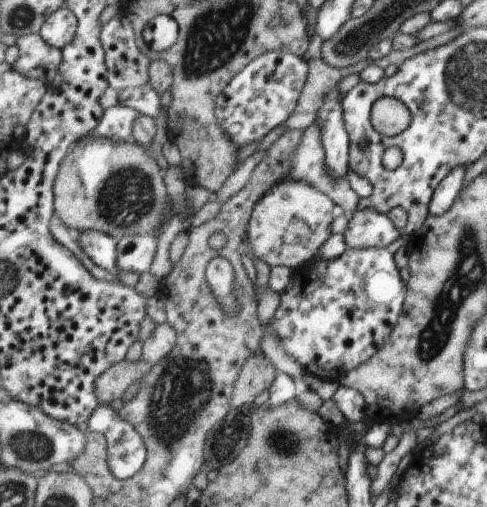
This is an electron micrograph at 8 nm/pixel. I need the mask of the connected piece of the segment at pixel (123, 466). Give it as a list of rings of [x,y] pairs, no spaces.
[[[101,404],[88,420],[88,430],[104,436],[108,447],[108,465],[115,478],[131,478],[145,466],[148,450],[143,437],[113,408]]]

